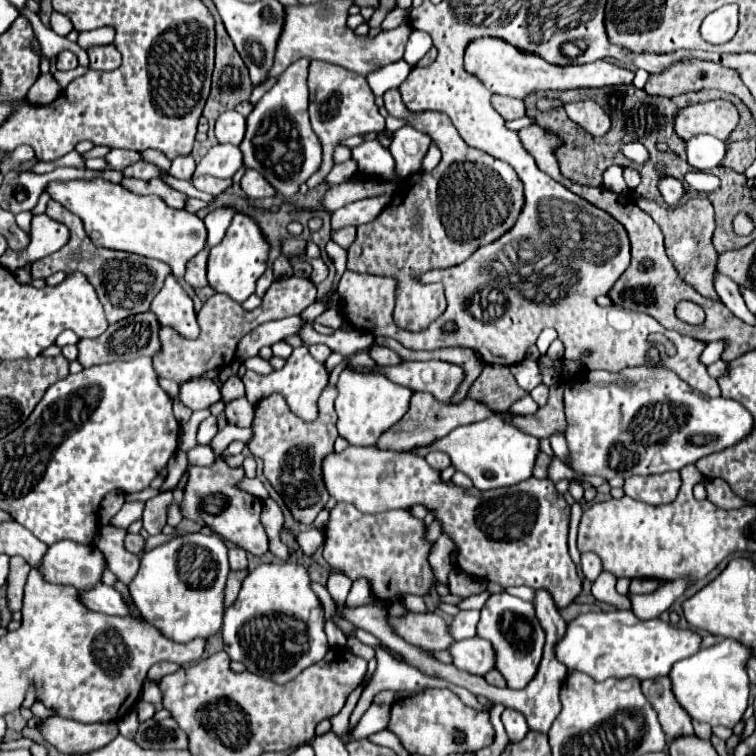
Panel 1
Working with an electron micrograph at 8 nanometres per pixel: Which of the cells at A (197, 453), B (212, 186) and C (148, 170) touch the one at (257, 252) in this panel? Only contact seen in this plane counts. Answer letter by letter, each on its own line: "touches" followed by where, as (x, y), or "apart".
A: apart
B: apart
C: apart

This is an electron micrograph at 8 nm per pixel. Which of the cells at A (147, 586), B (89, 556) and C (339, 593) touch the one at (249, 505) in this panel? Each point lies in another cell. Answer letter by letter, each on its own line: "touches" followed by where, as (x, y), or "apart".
A: touches (215, 533)
B: apart
C: apart

